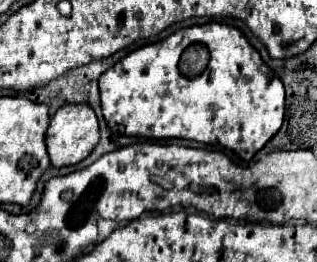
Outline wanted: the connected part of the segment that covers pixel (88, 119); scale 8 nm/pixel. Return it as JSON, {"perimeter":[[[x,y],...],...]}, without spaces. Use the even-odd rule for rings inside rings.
{"perimeter":[[[85,102],[83,104],[65,104],[65,106],[61,106],[53,114],[45,138],[47,138],[47,152],[49,152],[51,164],[55,168],[75,166],[83,158],[87,158],[99,142],[99,122],[97,122],[97,116],[95,116],[93,108]]]}

